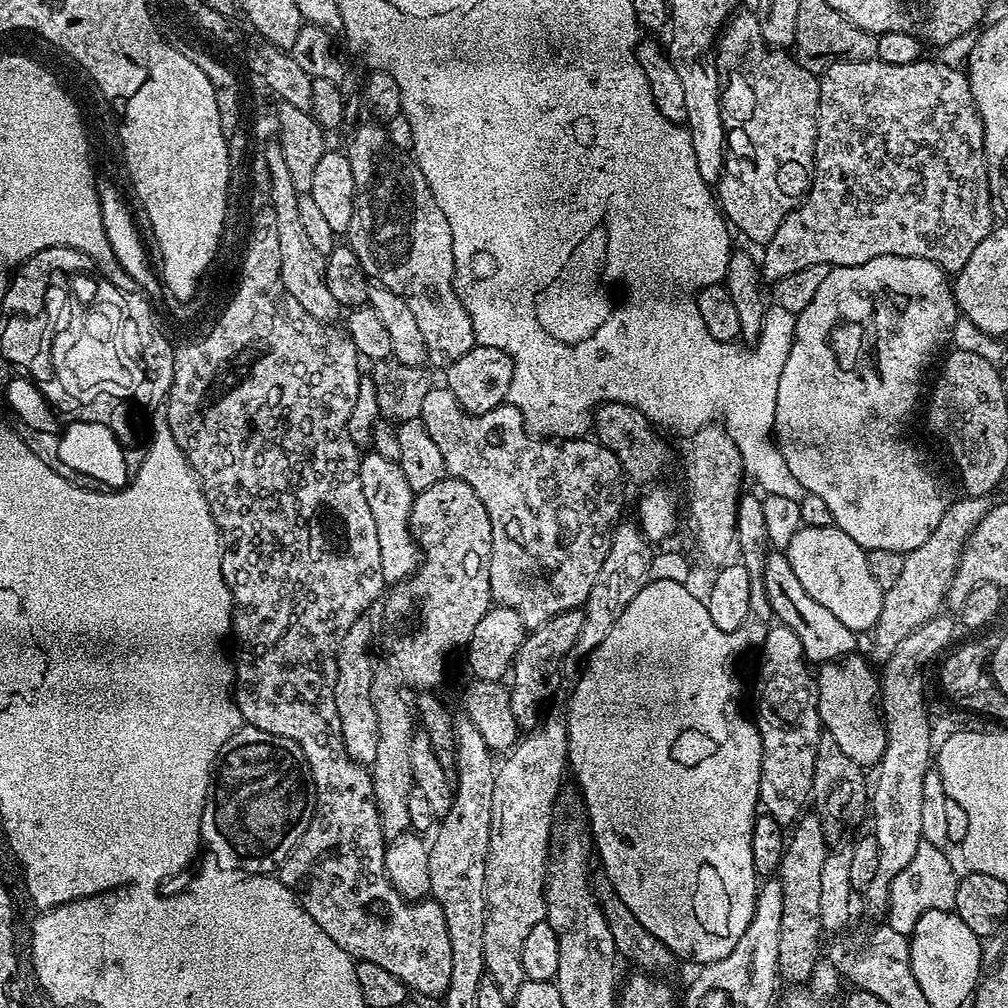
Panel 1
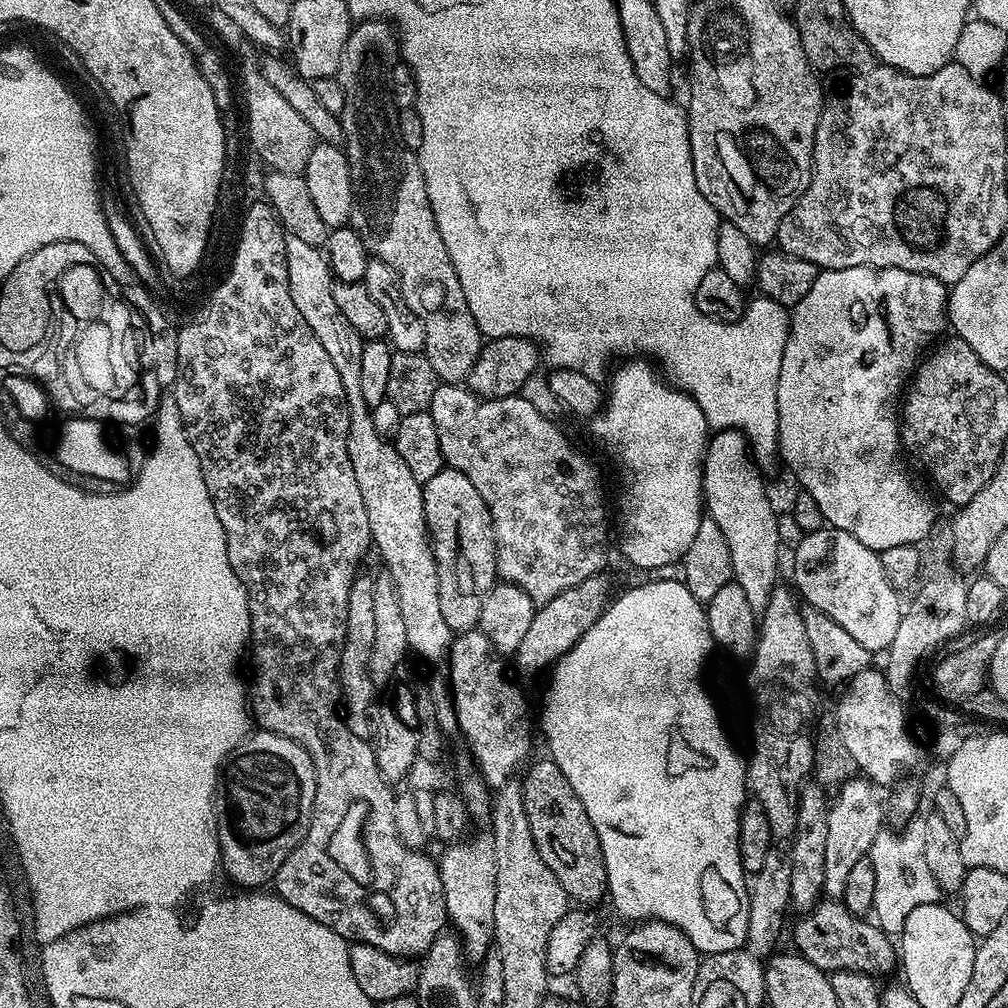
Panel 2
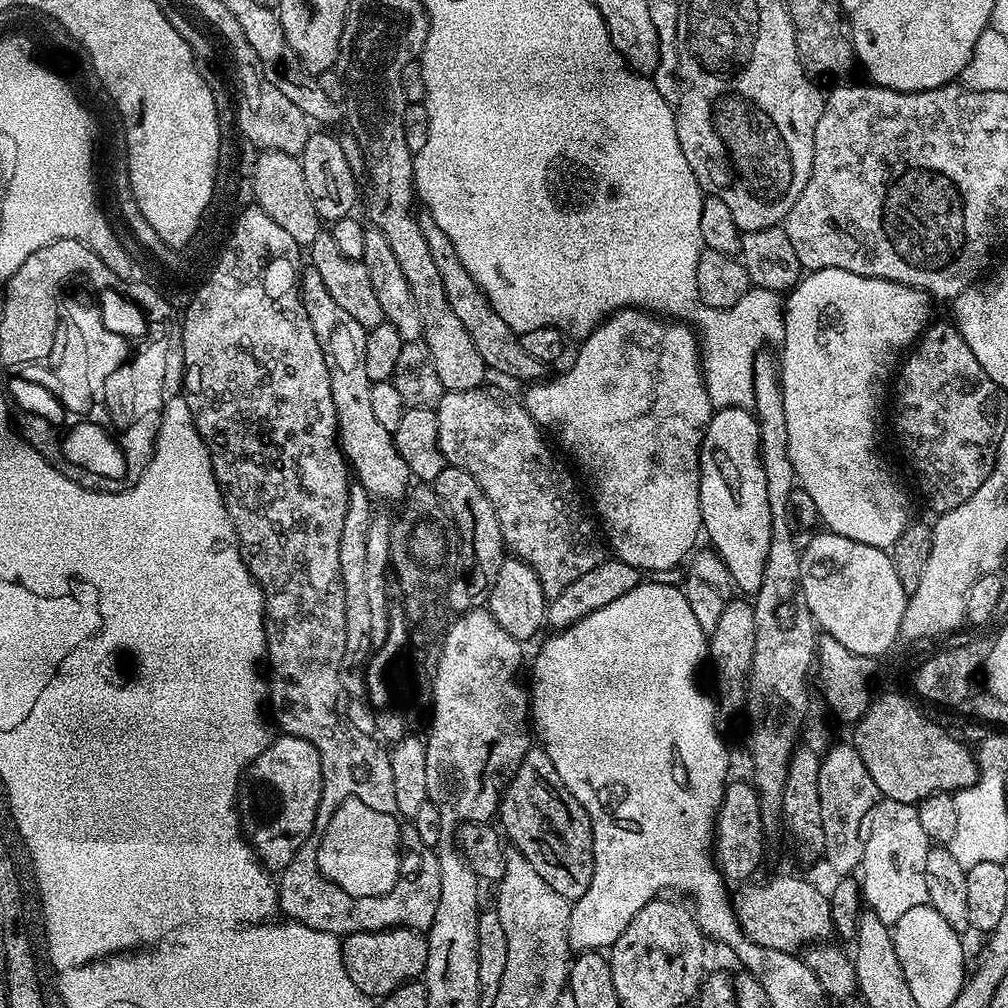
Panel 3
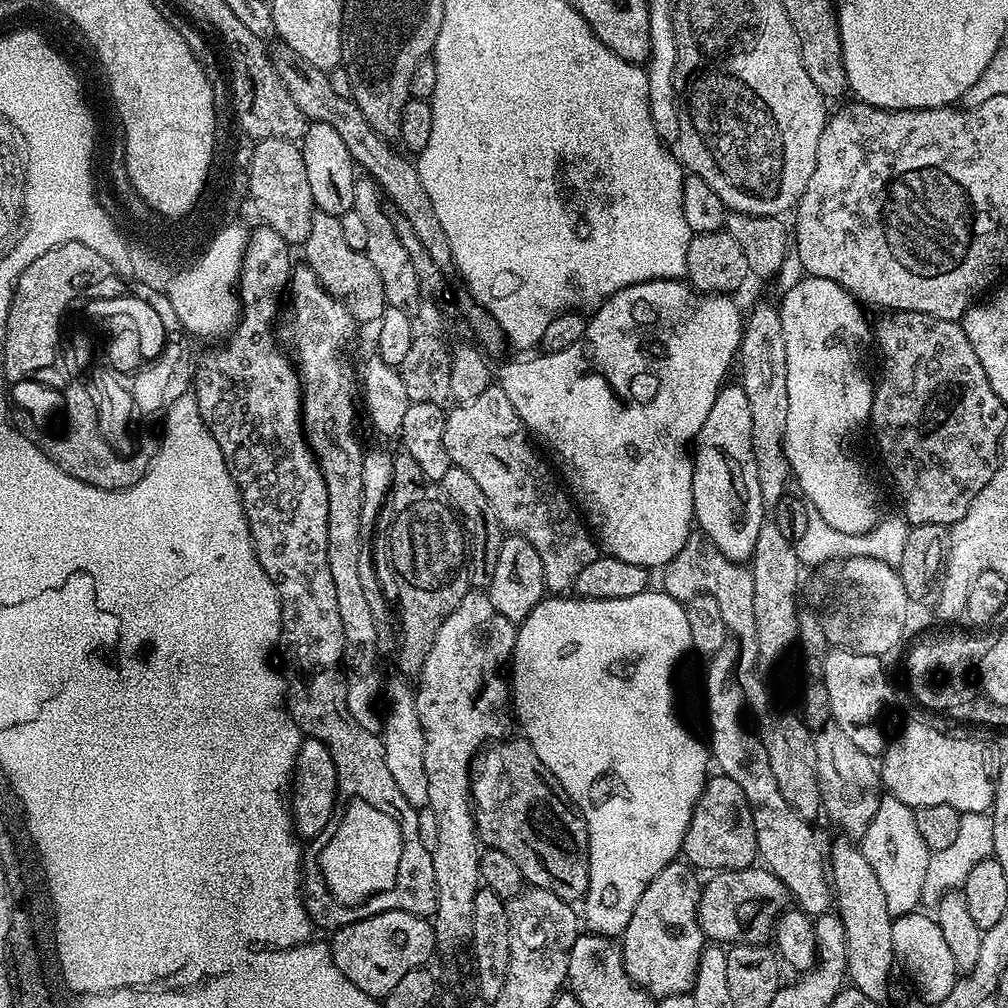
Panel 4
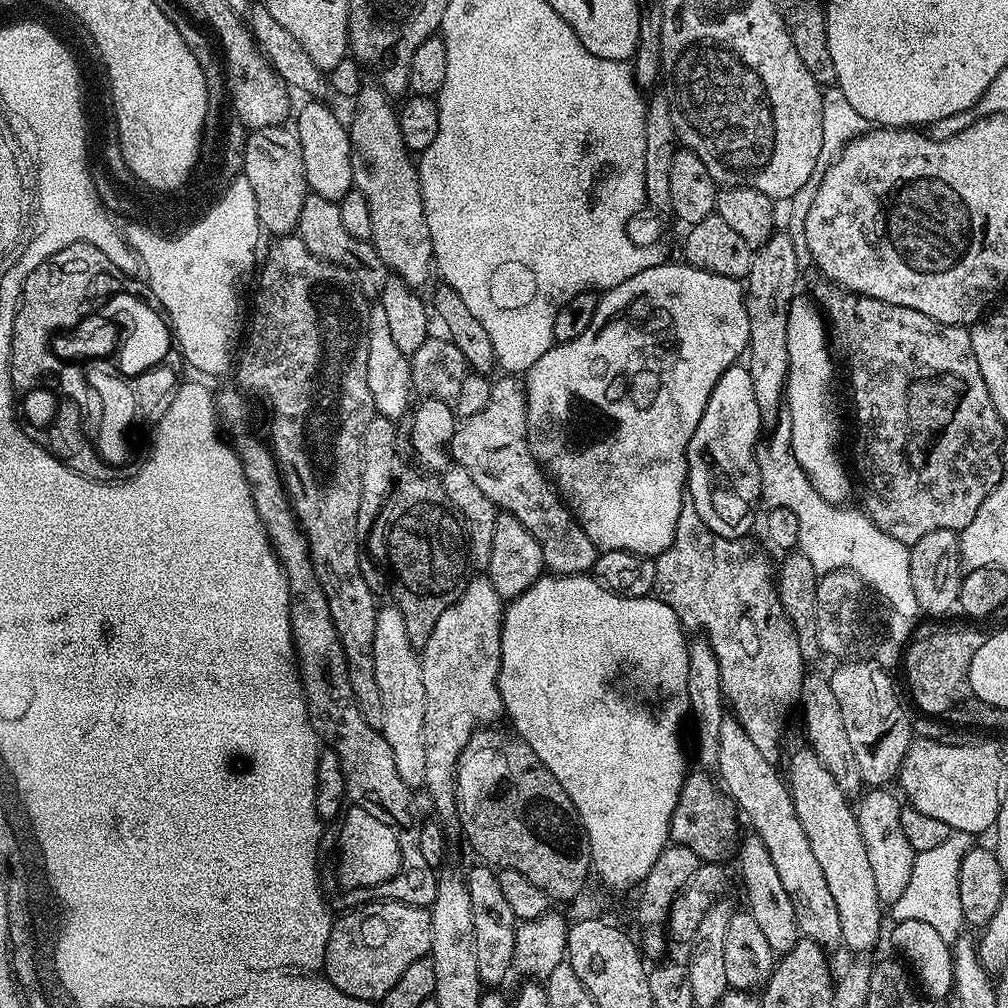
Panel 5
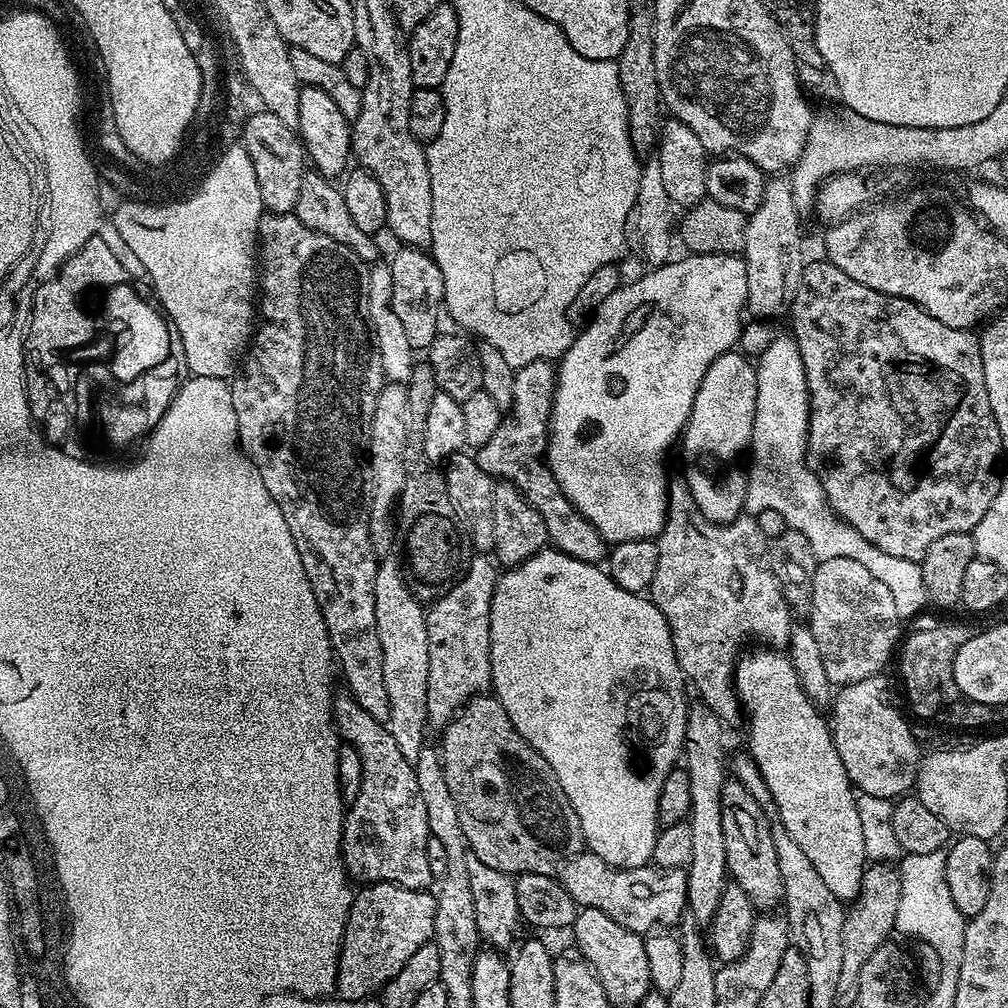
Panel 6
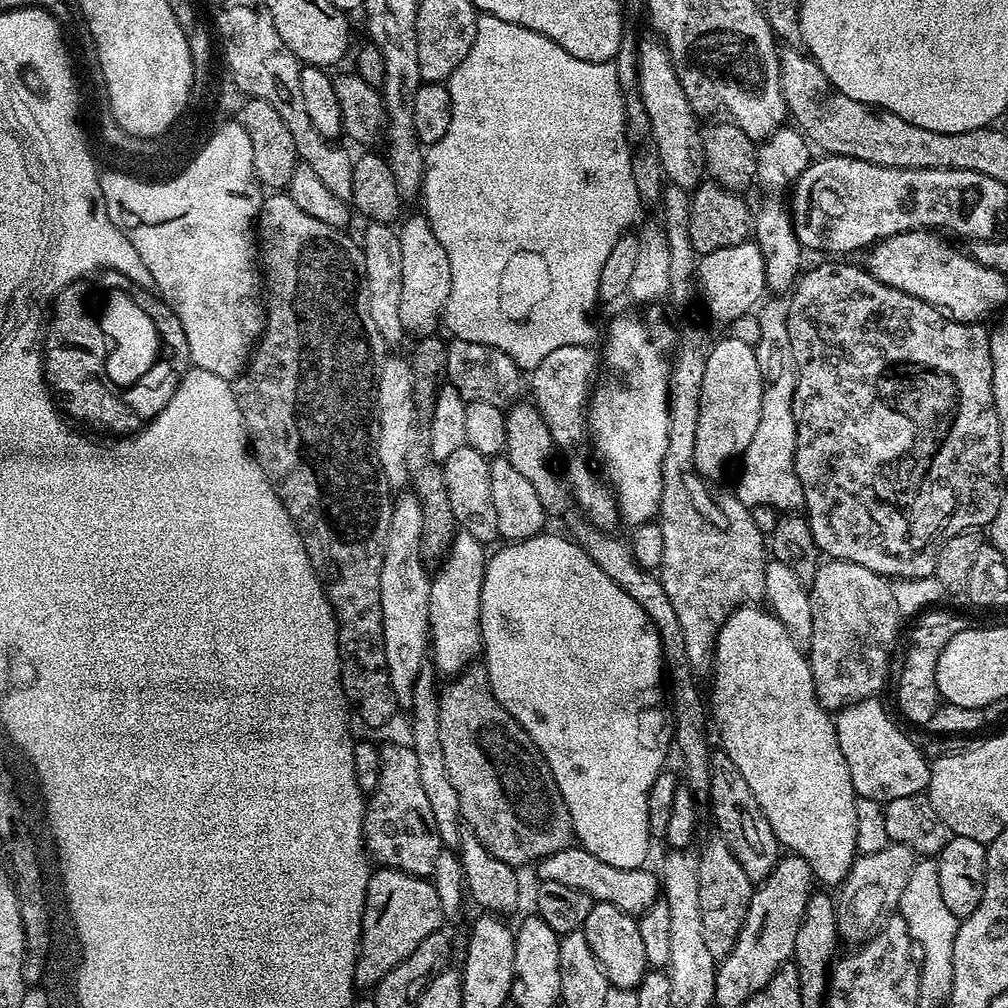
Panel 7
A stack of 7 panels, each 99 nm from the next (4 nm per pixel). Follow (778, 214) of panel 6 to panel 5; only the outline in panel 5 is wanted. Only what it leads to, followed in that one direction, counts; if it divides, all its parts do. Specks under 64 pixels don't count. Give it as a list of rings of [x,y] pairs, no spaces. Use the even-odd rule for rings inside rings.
[[[777,231],[770,239],[755,249],[750,266],[750,274],[746,278],[744,308],[750,318],[750,338],[746,349],[746,367],[750,374],[750,382],[754,382],[754,402],[758,402],[760,419],[772,422],[781,415],[782,405],[786,400],[788,387],[788,351],[786,350],[786,322],[790,314],[792,301],[797,299],[796,279],[800,276],[801,257],[796,254],[796,247],[787,231]]]

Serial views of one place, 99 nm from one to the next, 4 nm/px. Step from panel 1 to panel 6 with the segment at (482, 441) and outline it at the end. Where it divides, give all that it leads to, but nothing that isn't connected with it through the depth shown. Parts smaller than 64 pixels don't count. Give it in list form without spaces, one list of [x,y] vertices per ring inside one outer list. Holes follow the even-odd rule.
[[[539,360],[516,369],[514,374],[514,394],[512,407],[506,418],[501,419],[494,438],[474,455],[478,466],[486,470],[497,481],[513,484],[521,494],[542,514],[546,522],[548,543],[557,552],[578,558],[578,562],[599,565],[610,551],[608,541],[598,534],[598,530],[562,494],[562,486],[546,463],[546,441],[548,438],[548,419],[552,413],[552,395],[556,393],[556,368],[553,361]]]

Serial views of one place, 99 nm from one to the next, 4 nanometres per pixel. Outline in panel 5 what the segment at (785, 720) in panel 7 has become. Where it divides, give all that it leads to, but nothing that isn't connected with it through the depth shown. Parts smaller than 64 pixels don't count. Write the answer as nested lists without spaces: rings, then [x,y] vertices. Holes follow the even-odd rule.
[[[801,746],[796,753],[788,760],[788,772],[786,771],[786,783],[789,792],[792,794],[792,801],[794,802],[794,810],[798,814],[798,822],[802,822],[802,830],[806,830],[806,838],[810,838],[810,847],[814,850],[814,858],[818,858],[818,866],[822,866],[822,874],[826,874],[826,886],[830,886],[830,895],[834,897],[834,902],[838,902],[838,918],[842,921],[842,944],[846,949],[856,952],[852,954],[864,954],[867,948],[872,948],[880,940],[880,911],[882,905],[878,898],[878,886],[874,886],[874,870],[870,870],[870,857],[866,854],[866,842],[862,842],[862,830],[856,821],[856,812],[848,805],[849,797],[838,786],[838,782],[834,778],[834,774],[830,774],[830,770],[826,770],[826,766],[822,766],[822,762],[811,748]]]

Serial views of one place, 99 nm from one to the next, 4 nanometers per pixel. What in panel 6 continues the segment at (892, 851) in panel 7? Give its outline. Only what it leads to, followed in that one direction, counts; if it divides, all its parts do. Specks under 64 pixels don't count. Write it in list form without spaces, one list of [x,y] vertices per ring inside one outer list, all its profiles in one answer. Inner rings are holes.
[[[876,862],[865,867],[860,892],[854,903],[844,913],[842,926],[842,978],[838,978],[838,1000],[841,1005],[851,1005],[860,987],[862,966],[870,962],[870,954],[883,944],[889,943],[896,932],[898,918],[898,897],[902,895],[899,871],[891,863]]]

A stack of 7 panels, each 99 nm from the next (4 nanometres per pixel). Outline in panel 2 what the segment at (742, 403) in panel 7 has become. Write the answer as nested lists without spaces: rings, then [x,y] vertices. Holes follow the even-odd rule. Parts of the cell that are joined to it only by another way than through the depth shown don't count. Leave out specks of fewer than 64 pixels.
[[[720,430],[709,439],[704,453],[704,498],[707,515],[718,522],[718,530],[730,546],[732,579],[746,594],[750,606],[762,614],[778,580],[768,576],[768,568],[776,572],[782,547],[778,536],[778,512],[772,509],[768,488],[764,485],[761,465],[757,464],[751,447],[739,432]]]

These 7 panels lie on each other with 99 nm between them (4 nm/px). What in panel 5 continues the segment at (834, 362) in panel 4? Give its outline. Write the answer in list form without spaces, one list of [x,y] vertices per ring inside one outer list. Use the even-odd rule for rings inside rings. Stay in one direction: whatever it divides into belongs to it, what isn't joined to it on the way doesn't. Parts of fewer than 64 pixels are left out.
[[[811,299],[808,300],[793,300],[786,322],[786,417],[792,427],[792,446],[798,465],[802,466],[802,470],[809,476],[818,494],[826,498],[826,502],[840,506],[852,492],[853,477],[850,472],[848,477],[848,472],[836,453],[836,447],[840,444],[840,408],[836,405],[835,390],[828,388],[830,332],[823,311]]]

